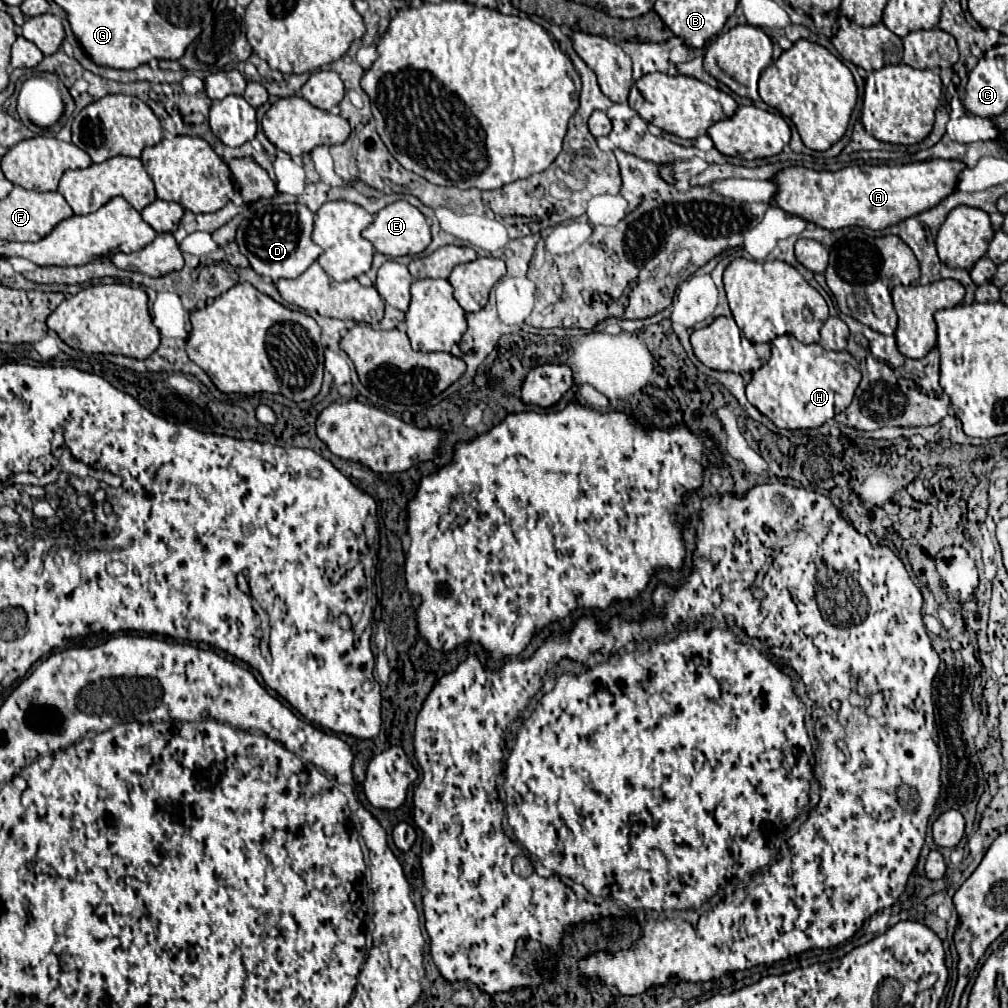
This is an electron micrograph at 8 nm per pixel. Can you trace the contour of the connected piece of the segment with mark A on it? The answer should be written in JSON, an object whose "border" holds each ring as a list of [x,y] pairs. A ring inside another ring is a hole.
{"border":[[[925,160],[903,166],[859,164],[837,172],[817,172],[803,166],[791,166],[773,178],[779,186],[773,202],[785,212],[801,216],[827,230],[847,226],[883,230],[937,206],[953,194],[963,168],[965,164],[959,160]]]}

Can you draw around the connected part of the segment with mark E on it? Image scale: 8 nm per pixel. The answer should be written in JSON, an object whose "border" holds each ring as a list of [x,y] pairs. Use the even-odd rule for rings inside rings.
{"border":[[[405,200],[393,202],[389,206],[385,206],[381,212],[377,212],[373,224],[367,230],[363,230],[363,238],[369,240],[377,252],[393,256],[393,258],[405,256],[405,254],[415,256],[431,244],[431,232],[429,232],[429,224],[427,224],[425,216]]]}

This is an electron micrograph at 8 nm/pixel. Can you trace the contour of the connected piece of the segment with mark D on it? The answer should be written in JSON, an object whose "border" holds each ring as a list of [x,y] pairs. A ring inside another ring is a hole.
{"border":[[[265,204],[253,214],[253,218],[241,222],[237,230],[239,252],[259,276],[273,282],[279,278],[297,278],[321,256],[321,248],[311,240],[313,218],[315,214],[303,204]]]}

